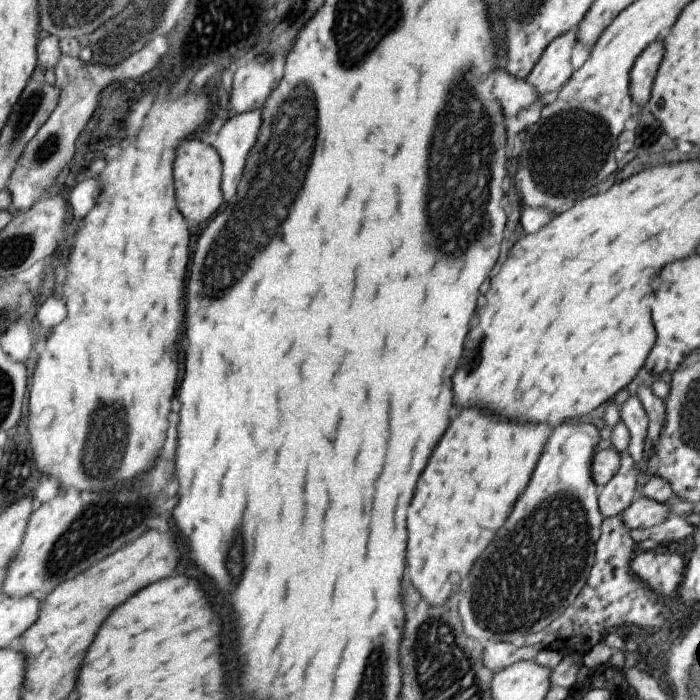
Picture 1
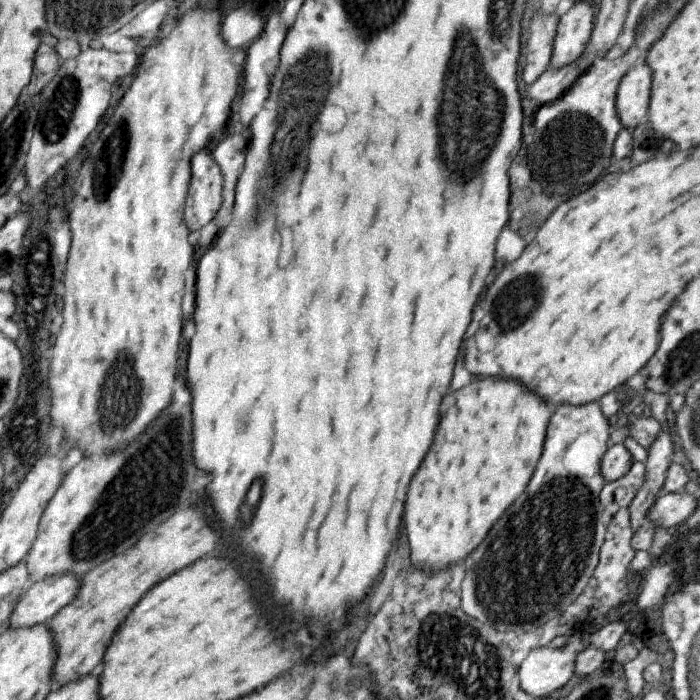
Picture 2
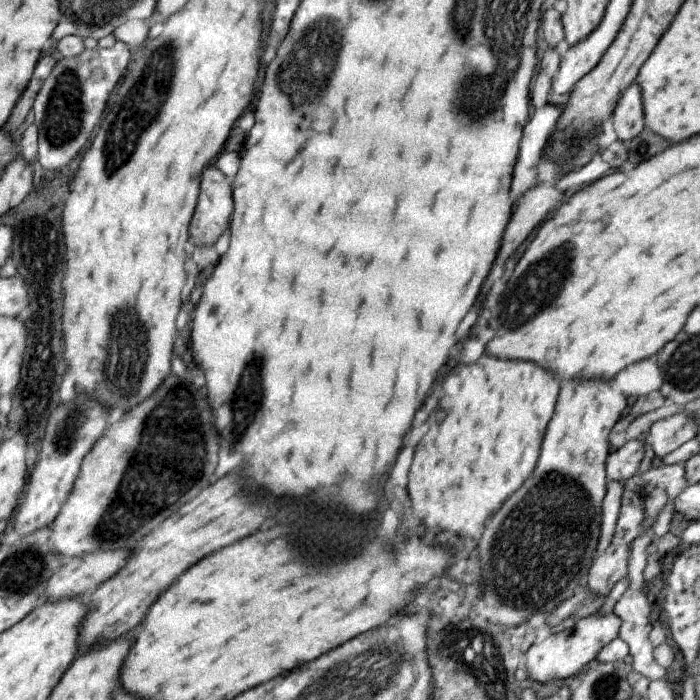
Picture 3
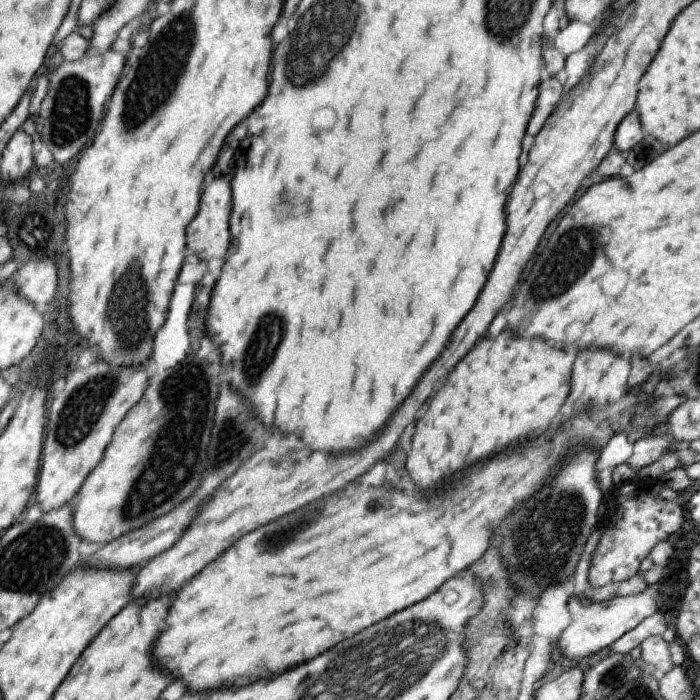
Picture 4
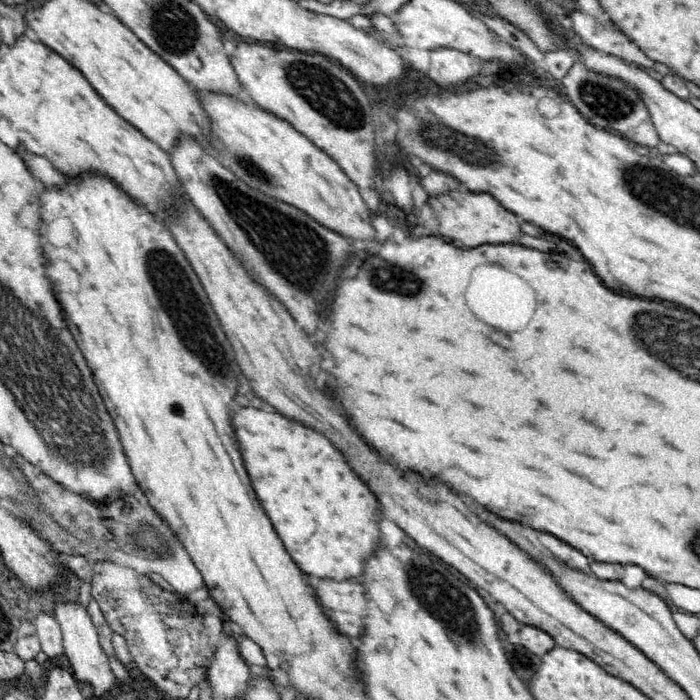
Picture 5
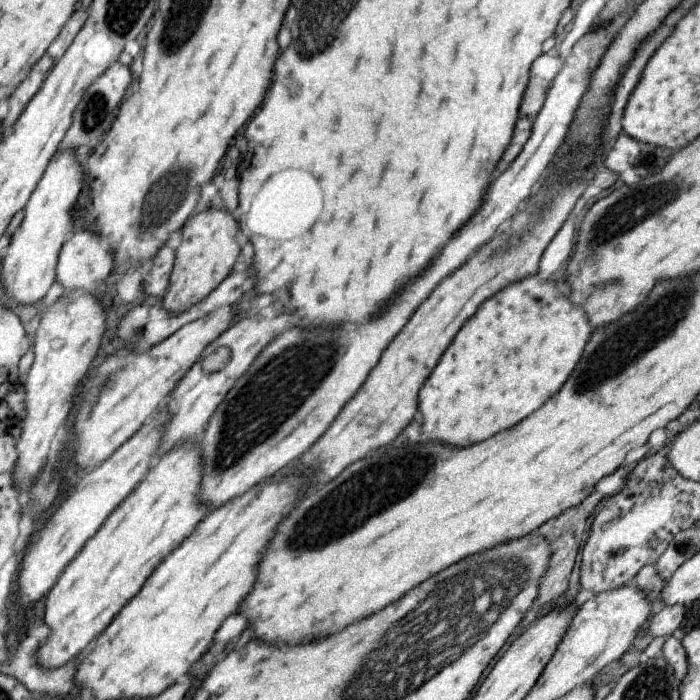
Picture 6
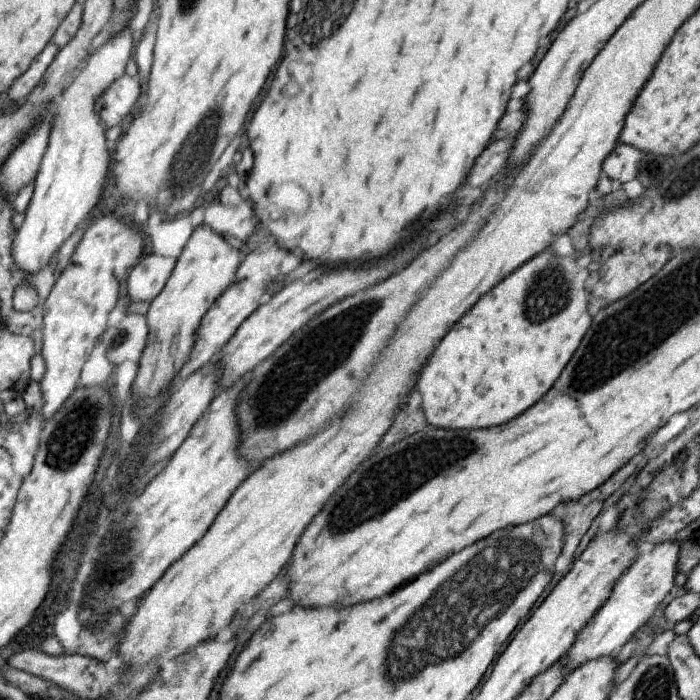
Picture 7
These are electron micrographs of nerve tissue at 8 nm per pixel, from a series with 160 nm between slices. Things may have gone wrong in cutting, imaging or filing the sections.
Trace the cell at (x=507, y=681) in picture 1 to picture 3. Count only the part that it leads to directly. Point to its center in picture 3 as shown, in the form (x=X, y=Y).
(x=563, y=654)

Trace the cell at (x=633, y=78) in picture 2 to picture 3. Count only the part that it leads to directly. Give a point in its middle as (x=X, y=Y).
(x=627, y=118)

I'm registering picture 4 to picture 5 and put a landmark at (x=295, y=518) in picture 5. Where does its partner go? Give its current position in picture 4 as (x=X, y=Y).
(x=522, y=393)

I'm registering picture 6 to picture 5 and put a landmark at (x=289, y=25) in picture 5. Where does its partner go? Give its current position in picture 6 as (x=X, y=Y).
(x=30, y=434)

